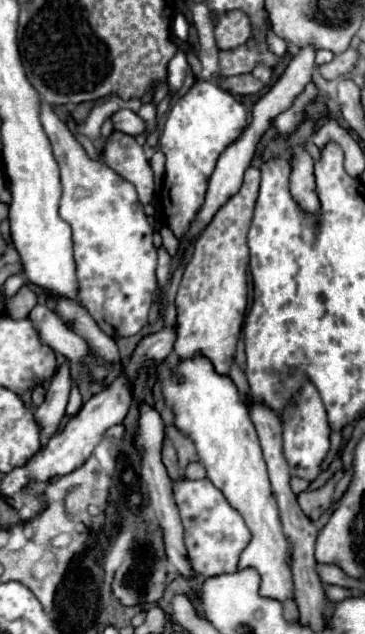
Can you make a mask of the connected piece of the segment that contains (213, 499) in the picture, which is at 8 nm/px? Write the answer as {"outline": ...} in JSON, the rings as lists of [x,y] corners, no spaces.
{"outline":[[[187,477],[173,481],[173,493],[175,493],[175,503],[183,521],[183,541],[187,545],[187,557],[191,557],[191,565],[195,565],[195,577],[213,577],[213,575],[221,575],[221,573],[235,573],[237,571],[237,563],[239,563],[239,555],[241,551],[249,545],[251,533],[245,525],[245,521],[241,519],[241,515],[227,503],[227,499],[223,497],[223,493],[209,481],[209,479],[201,479],[201,481],[187,481]]]}

